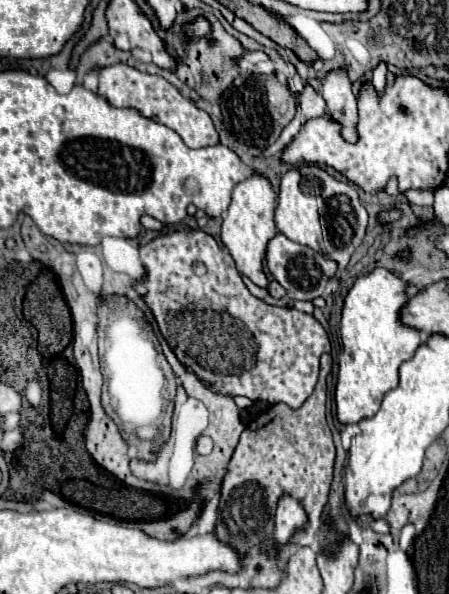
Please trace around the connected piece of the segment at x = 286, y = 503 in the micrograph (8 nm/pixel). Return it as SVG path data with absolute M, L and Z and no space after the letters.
M282 496L276 510L276 532L272 538L276 540L276 544L284 544L296 528L304 526L304 522L306 522L306 512L302 510L302 506L294 498Z

